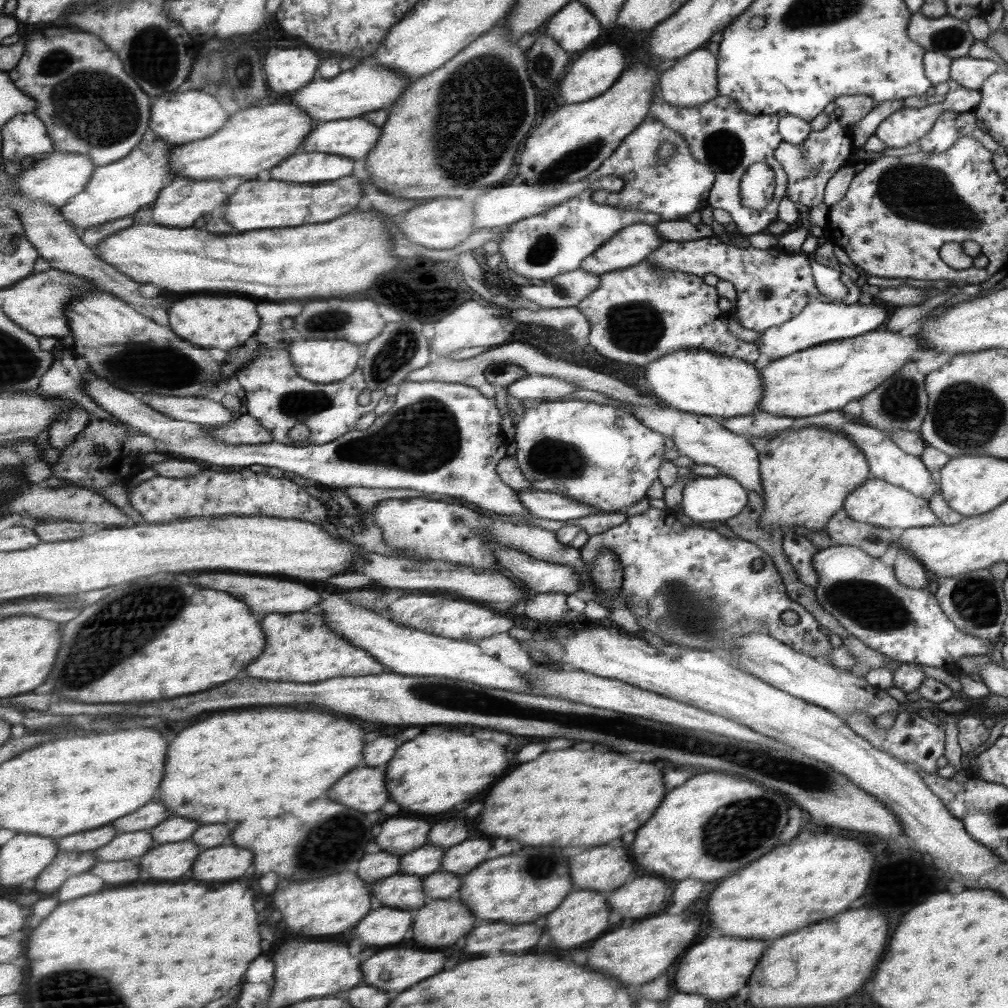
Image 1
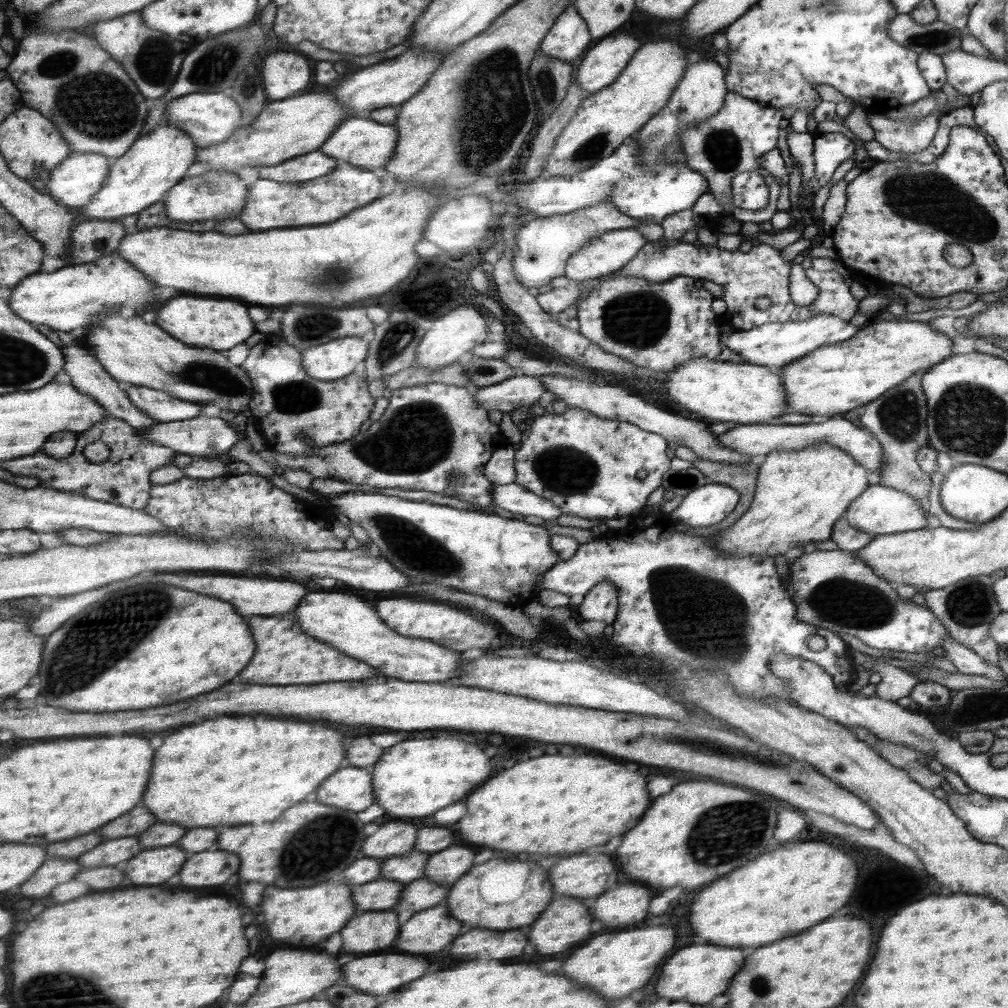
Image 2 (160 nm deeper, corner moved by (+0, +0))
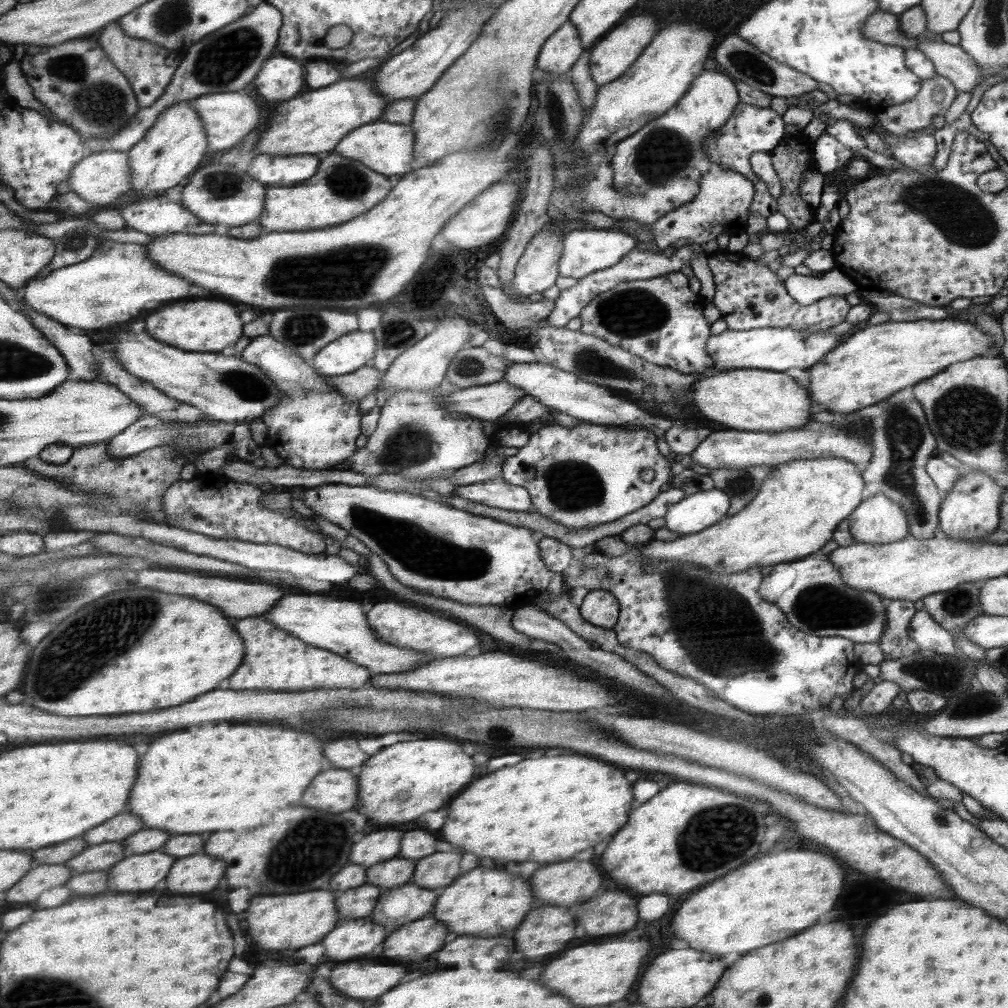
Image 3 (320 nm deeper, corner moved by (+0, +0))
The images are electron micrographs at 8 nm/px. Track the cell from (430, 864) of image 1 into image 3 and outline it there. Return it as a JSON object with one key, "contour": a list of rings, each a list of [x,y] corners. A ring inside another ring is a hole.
{"contour":[[[395,858],[389,862],[383,862],[379,866],[373,866],[367,870],[367,882],[379,886],[384,890],[393,888],[393,886],[403,886],[409,882],[415,874],[415,862]]]}

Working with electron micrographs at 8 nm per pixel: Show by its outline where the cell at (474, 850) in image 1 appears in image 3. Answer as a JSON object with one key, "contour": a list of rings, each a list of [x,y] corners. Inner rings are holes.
{"contour":[[[439,852],[417,864],[413,882],[417,886],[427,886],[429,890],[445,888],[461,876],[461,854],[457,852]]]}

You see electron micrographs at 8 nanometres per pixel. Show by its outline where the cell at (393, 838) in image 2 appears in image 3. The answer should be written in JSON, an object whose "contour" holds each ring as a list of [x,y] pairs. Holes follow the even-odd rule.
{"contour":[[[399,830],[373,832],[365,840],[361,840],[359,844],[353,846],[351,862],[369,868],[379,862],[391,860],[401,850],[401,838],[403,838],[403,832],[399,832]]]}

